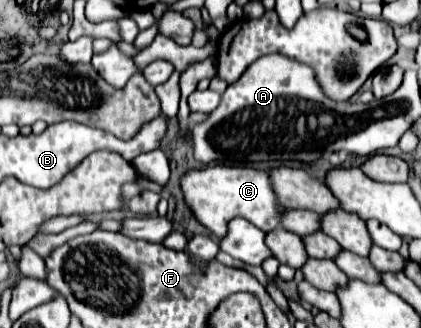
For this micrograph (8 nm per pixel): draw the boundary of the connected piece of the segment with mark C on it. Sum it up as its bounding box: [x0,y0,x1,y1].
[180,165,282,237]

